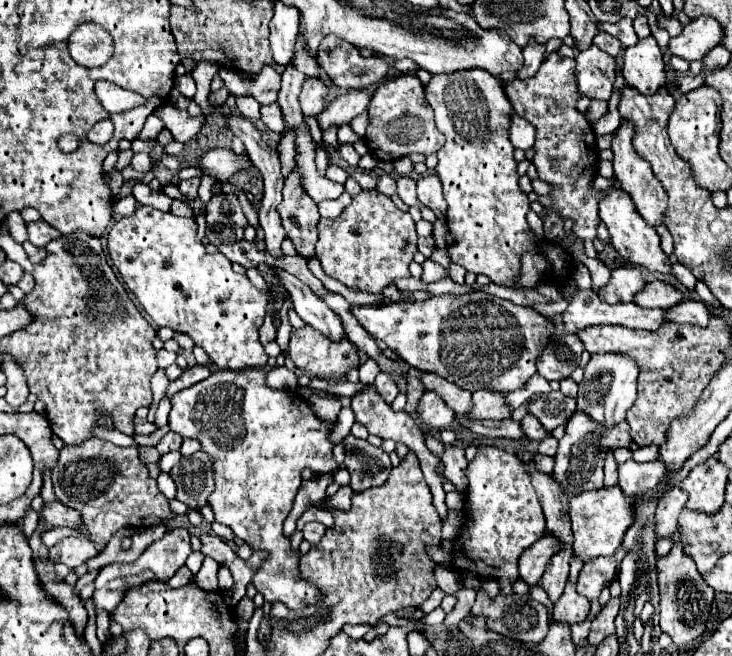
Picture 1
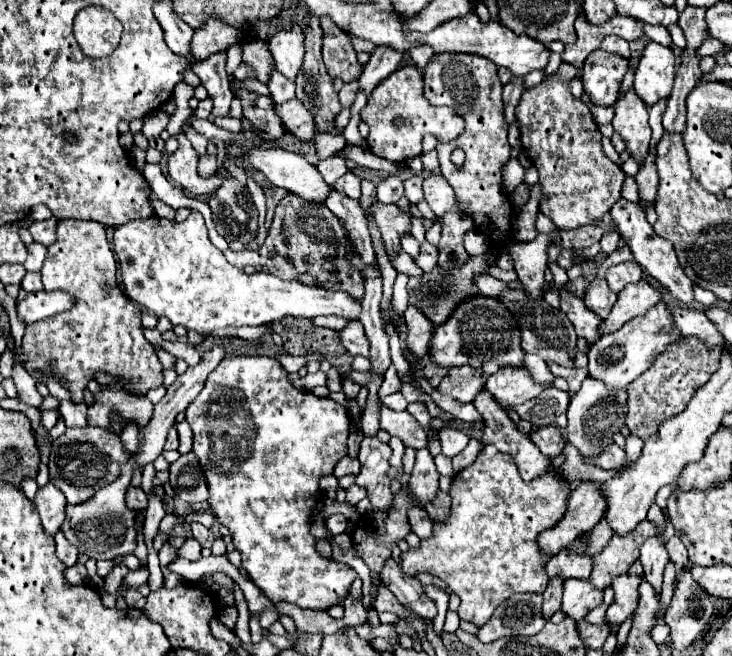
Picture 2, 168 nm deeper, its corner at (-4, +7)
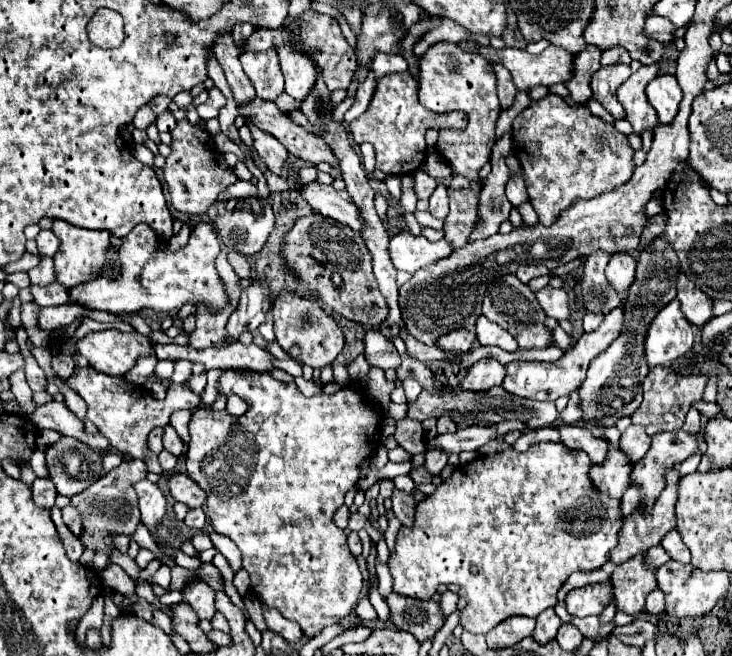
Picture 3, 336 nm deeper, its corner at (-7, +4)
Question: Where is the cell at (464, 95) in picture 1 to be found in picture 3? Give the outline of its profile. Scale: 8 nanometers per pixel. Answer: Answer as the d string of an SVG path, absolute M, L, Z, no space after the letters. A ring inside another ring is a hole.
M453 42L433 44L421 58L419 66L419 102L437 114L465 112L469 124L463 132L447 128L439 132L437 150L449 160L453 176L463 174L469 180L479 178L479 170L489 162L495 144L495 122L499 118L499 100L495 88L493 66L479 54L463 50Z

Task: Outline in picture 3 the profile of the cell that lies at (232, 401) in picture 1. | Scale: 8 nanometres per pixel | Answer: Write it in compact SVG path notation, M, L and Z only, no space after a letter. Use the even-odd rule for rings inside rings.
M233 370L223 372L221 380L219 380L219 392L225 396L237 394L241 396L247 404L249 404L249 412L245 412L243 416L231 416L225 414L221 418L207 418L207 412L211 412L209 408L199 408L193 412L193 418L189 422L189 432L191 432L191 442L189 442L189 452L187 452L187 474L205 490L207 494L207 514L211 520L211 526L217 534L223 534L227 538L231 538L241 554L243 554L243 568L247 570L247 574L251 576L251 588L255 592L255 596L269 608L275 608L281 612L283 618L287 620L295 620L303 632L303 636L313 638L317 636L325 626L329 624L337 624L341 618L349 616L351 610L355 608L357 600L359 600L359 592L363 586L363 576L361 570L355 562L355 556L351 554L349 546L347 546L347 532L337 528L333 522L333 514L337 512L339 506L343 506L343 498L345 494L357 484L359 476L361 476L361 464L371 456L371 452L377 446L377 432L381 438L381 410L377 412L375 406L370 400L367 400L364 392L357 392L351 386L343 386L339 392L335 394L317 394L317 396L303 396L299 392L299 388L295 386L295 382L277 382L269 372L247 372L247 374L239 374Z

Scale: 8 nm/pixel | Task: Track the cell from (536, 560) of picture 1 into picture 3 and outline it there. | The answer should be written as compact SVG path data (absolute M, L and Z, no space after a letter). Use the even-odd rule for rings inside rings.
M611 448L603 462L591 466L591 480L599 492L621 498L631 484L633 462L619 450Z

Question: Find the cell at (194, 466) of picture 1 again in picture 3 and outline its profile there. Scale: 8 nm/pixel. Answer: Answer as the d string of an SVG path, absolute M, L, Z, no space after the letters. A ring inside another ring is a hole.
M173 474L169 478L169 492L177 502L187 504L189 508L197 508L203 506L203 502L207 500L205 492L187 476L187 474Z

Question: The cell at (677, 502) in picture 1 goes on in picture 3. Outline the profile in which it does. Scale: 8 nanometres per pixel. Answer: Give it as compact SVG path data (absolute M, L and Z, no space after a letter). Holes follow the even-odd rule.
M659 588L647 596L645 610L647 610L649 614L653 614L653 616L663 614L663 610L665 610L665 600L663 600L663 592L661 592Z

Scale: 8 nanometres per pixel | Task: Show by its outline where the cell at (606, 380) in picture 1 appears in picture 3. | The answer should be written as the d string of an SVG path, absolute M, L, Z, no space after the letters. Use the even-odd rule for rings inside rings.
M679 300L669 302L653 320L647 340L645 340L645 356L649 366L659 366L667 362L669 366L677 366L677 362L693 348L693 328L685 314L681 312Z

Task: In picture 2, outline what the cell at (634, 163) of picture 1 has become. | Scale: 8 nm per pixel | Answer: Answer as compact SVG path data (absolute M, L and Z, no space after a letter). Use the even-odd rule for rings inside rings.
M630 89L622 99L614 105L616 115L612 119L614 131L624 139L626 149L632 159L644 167L644 159L648 157L650 147L650 125L648 125L648 107L640 97L636 97L636 91Z

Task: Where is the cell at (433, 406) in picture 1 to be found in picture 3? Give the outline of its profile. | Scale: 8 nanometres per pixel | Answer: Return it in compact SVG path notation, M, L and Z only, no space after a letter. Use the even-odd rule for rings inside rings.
M483 358L475 362L467 376L461 380L461 388L465 390L489 390L493 386L501 386L505 378L505 366L495 358Z

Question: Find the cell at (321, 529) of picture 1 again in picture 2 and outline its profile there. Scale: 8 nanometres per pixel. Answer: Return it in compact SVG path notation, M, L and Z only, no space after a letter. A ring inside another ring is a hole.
M332 515L332 517L328 517L326 523L324 523L324 527L326 527L332 535L344 533L344 531L346 531L346 525L348 525L348 521L346 521L346 517L342 517L342 515Z

